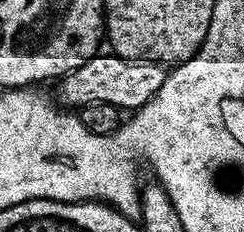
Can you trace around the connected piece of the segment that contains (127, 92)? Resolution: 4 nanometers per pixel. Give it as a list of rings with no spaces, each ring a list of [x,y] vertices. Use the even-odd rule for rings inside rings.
[[[99,52],[80,68],[62,75],[57,83],[56,98],[66,108],[81,108],[99,102],[112,104],[123,112],[133,112],[148,104],[148,100],[164,88],[167,73],[167,67],[160,62],[129,62],[116,53]]]

